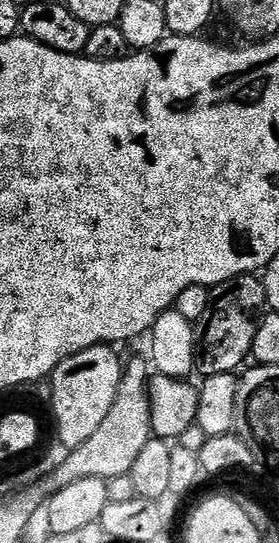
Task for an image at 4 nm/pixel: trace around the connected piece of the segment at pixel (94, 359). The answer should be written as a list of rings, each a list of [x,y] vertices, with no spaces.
[[[114,346],[90,347],[73,357],[62,359],[49,376],[52,385],[52,399],[49,410],[55,414],[55,431],[59,434],[59,443],[63,449],[74,449],[85,445],[101,421],[105,421],[109,409],[113,406],[113,397],[117,397],[117,385],[121,385],[123,363]]]

